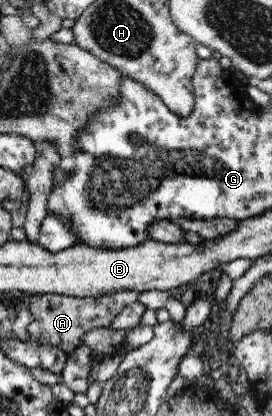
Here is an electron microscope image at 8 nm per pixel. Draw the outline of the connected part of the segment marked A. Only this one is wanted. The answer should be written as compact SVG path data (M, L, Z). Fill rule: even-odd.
M121 291L99 297L69 297L57 293L45 293L45 295L25 296L24 300L35 319L28 327L28 335L39 345L53 344L65 355L79 345L79 337L85 332L95 327L107 327L122 309L138 301L138 292Z

